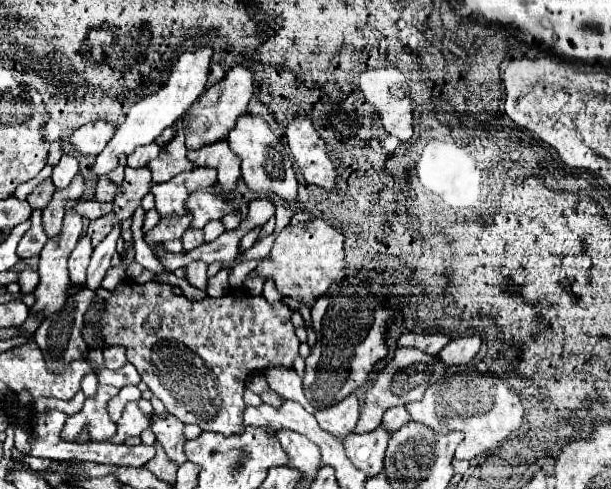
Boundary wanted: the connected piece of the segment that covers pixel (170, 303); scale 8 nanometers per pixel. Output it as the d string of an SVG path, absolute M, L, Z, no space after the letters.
M126 277L114 291L112 295L104 301L104 309L100 311L100 327L102 327L102 335L104 335L104 341L106 345L122 345L126 347L126 357L128 361L138 369L138 373L142 375L142 381L150 387L150 391L162 399L162 403L166 405L166 411L174 417L178 417L182 423L196 423L202 427L202 431L212 431L212 433L220 433L220 435L234 435L236 431L240 433L242 431L242 411L244 411L244 401L242 401L242 393L244 393L244 387L246 387L246 381L250 375L256 375L256 373L264 373L270 365L284 365L284 367L292 367L294 363L294 357L298 355L298 337L294 333L294 325L290 321L290 315L292 311L282 303L268 303L264 297L254 297L242 289L234 291L234 293L228 293L220 299L214 299L214 297L206 297L202 301L190 301L186 299L184 295L176 295L172 291L172 285L168 283L160 283L160 281L150 281L150 283L130 283L134 279Z

